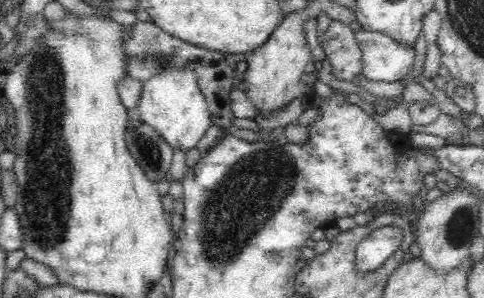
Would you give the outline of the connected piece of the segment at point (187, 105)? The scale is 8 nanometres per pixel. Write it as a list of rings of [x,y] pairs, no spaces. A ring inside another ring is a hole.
[[[164,66],[158,73],[143,83],[142,96],[138,103],[141,121],[149,124],[172,148],[186,152],[194,148],[210,126],[211,114],[200,85],[198,75],[189,66]]]

